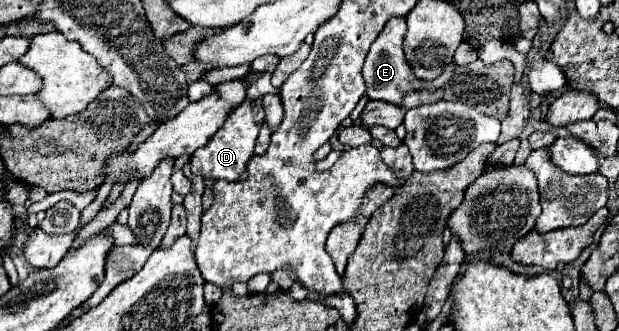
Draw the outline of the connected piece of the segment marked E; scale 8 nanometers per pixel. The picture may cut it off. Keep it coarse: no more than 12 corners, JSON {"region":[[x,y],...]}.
{"region":[[391,19],[371,45],[363,79],[367,97],[403,105],[409,91],[435,91],[417,79],[403,55],[405,19]]}

